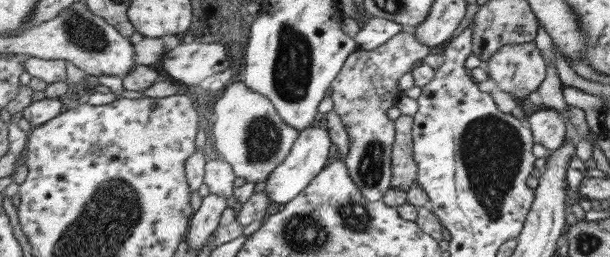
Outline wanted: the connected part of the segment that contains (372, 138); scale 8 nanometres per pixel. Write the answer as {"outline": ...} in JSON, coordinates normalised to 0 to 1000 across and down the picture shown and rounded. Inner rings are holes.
{"outline":[[[659,117],[648,140],[643,140],[633,167],[621,175],[610,195],[585,191],[567,233],[559,288],[548,311],[543,335],[546,362],[546,428],[559,455],[566,479],[570,518],[574,521],[574,588],[566,626],[572,658],[575,693],[593,735],[593,751],[613,798],[626,786],[633,770],[633,755],[643,724],[644,607],[646,560],[649,549],[649,467],[638,459],[638,420],[644,420],[657,366],[654,366],[654,304],[664,296],[667,280],[675,280],[679,249],[685,233],[693,233],[707,195],[705,179],[685,156],[685,140],[677,132],[674,117]]]}

